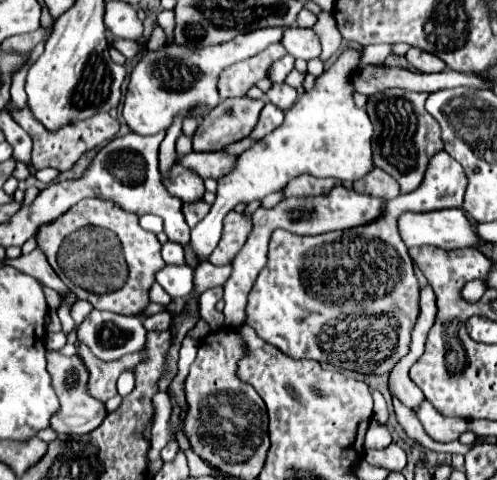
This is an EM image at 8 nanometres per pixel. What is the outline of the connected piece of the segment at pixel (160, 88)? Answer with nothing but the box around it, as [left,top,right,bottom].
[122,27,288,135]

